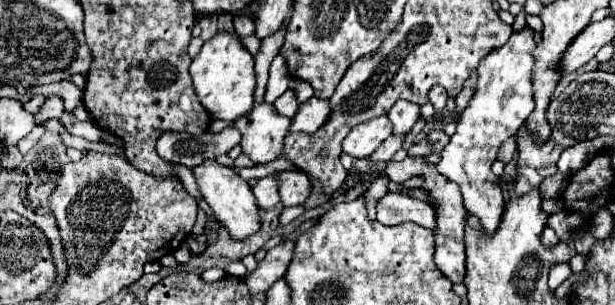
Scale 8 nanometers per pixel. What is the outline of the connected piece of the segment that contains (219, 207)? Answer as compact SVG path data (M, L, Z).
M206 161L200 167L194 167L192 173L196 177L198 189L204 195L204 201L214 211L218 223L228 229L232 239L242 241L260 229L260 209L258 209L258 203L254 199L254 193L250 189L250 185L234 169L224 167L216 161Z

